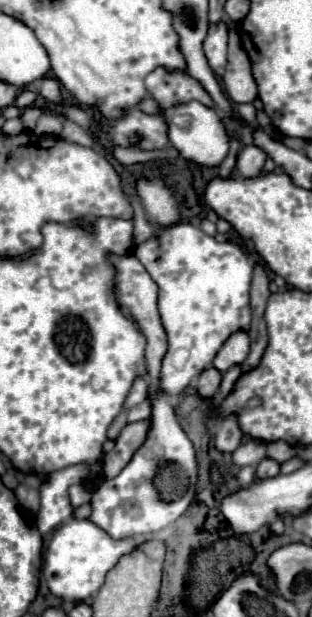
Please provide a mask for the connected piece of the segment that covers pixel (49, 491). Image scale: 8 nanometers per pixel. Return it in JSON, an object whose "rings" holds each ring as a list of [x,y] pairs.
{"rings":[[[74,465],[60,471],[54,471],[48,481],[40,487],[40,511],[38,511],[38,531],[42,535],[52,533],[66,519],[72,517],[72,505],[68,499],[68,487],[74,483],[82,483],[88,477],[86,465]]]}

